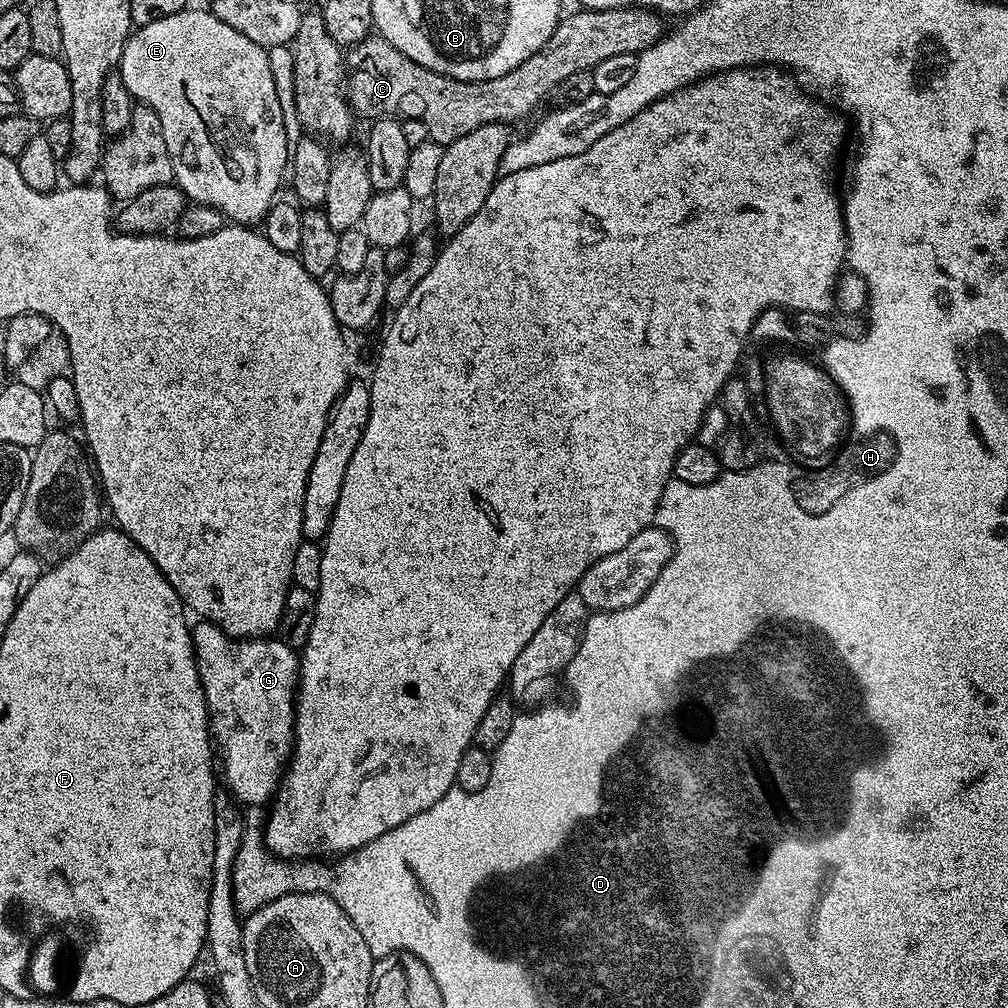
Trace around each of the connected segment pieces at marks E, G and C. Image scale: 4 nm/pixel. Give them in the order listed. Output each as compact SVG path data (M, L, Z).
M185 10L178 14L170 14L166 18L158 18L158 22L139 25L124 44L118 71L133 101L148 105L158 114L158 122L162 122L162 138L166 138L166 150L170 150L172 175L185 197L189 201L205 204L208 208L215 208L237 225L248 226L253 223L251 220L263 221L264 215L277 199L276 191L280 188L280 179L283 178L284 172L286 176L286 169L290 164L288 128L284 125L284 108L280 105L280 92L276 89L276 76L272 73L272 60L268 57L271 55L269 49L258 46L258 42L250 42L250 38L238 34L238 30L226 26L226 22L218 22L218 18L214 18L211 11L192 11Z
M196 622L191 625L192 630L192 649L196 652L196 665L200 681L204 687L204 697L208 703L208 722L210 725L210 736L213 741L224 743L224 776L228 779L228 784L232 787L232 792L244 804L248 806L267 805L275 797L282 784L282 777L289 767L290 761L294 756L294 737L296 734L296 715L298 701L298 685L300 683L300 662L301 657L297 649L286 646L278 638L253 638L250 640L237 640L226 635L216 624L207 622Z
M647 6L635 8L611 8L610 10L579 10L573 16L565 15L557 24L554 34L526 62L514 66L506 74L489 80L456 80L452 76L443 76L440 72L430 70L426 66L418 66L402 50L390 46L383 36L369 34L364 39L351 45L346 52L346 99L348 107L357 117L367 118L418 118L426 122L429 141L443 146L461 138L488 123L511 122L522 116L528 116L540 104L543 96L548 96L559 89L561 82L570 78L570 74L579 72L591 72L598 66L598 62L606 62L606 58L614 58L614 54L626 54L644 52L650 46L654 46L665 35L661 13L653 11Z

